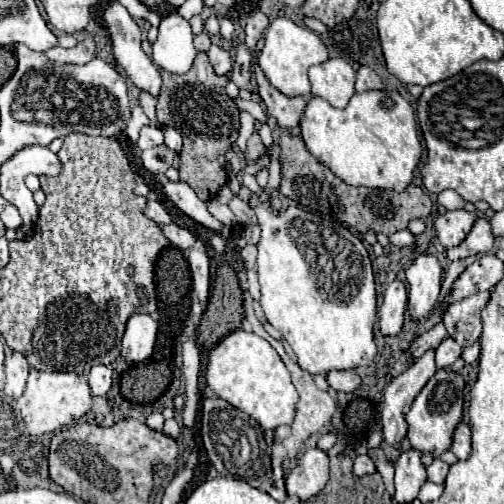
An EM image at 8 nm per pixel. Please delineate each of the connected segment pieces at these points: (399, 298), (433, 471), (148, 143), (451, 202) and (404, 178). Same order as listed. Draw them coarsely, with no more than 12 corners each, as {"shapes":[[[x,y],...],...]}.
{"shapes":[[[392,280],[380,306],[380,330],[396,336],[402,330],[408,292]],[[440,458],[426,468],[428,480],[444,484],[448,464]],[[144,126],[140,130],[138,148],[154,148],[164,144],[164,132]],[[454,190],[438,194],[446,210],[464,208],[464,200]],[[398,92],[310,98],[306,148],[350,186],[404,192],[424,154]]]}

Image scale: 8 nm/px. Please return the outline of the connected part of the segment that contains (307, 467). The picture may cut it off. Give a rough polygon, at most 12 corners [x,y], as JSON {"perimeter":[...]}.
{"perimeter":[[308,448],[286,478],[288,494],[314,498],[328,482],[330,458]]}

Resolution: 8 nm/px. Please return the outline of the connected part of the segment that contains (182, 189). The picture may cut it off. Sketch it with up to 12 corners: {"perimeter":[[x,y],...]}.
{"perimeter":[[166,182],[164,194],[192,220],[222,232],[186,182]]}

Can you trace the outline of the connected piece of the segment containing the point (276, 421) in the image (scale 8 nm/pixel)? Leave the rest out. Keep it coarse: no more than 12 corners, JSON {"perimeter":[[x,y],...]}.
{"perimeter":[[234,330],[206,384],[264,430],[292,424],[298,392],[278,352]]}

